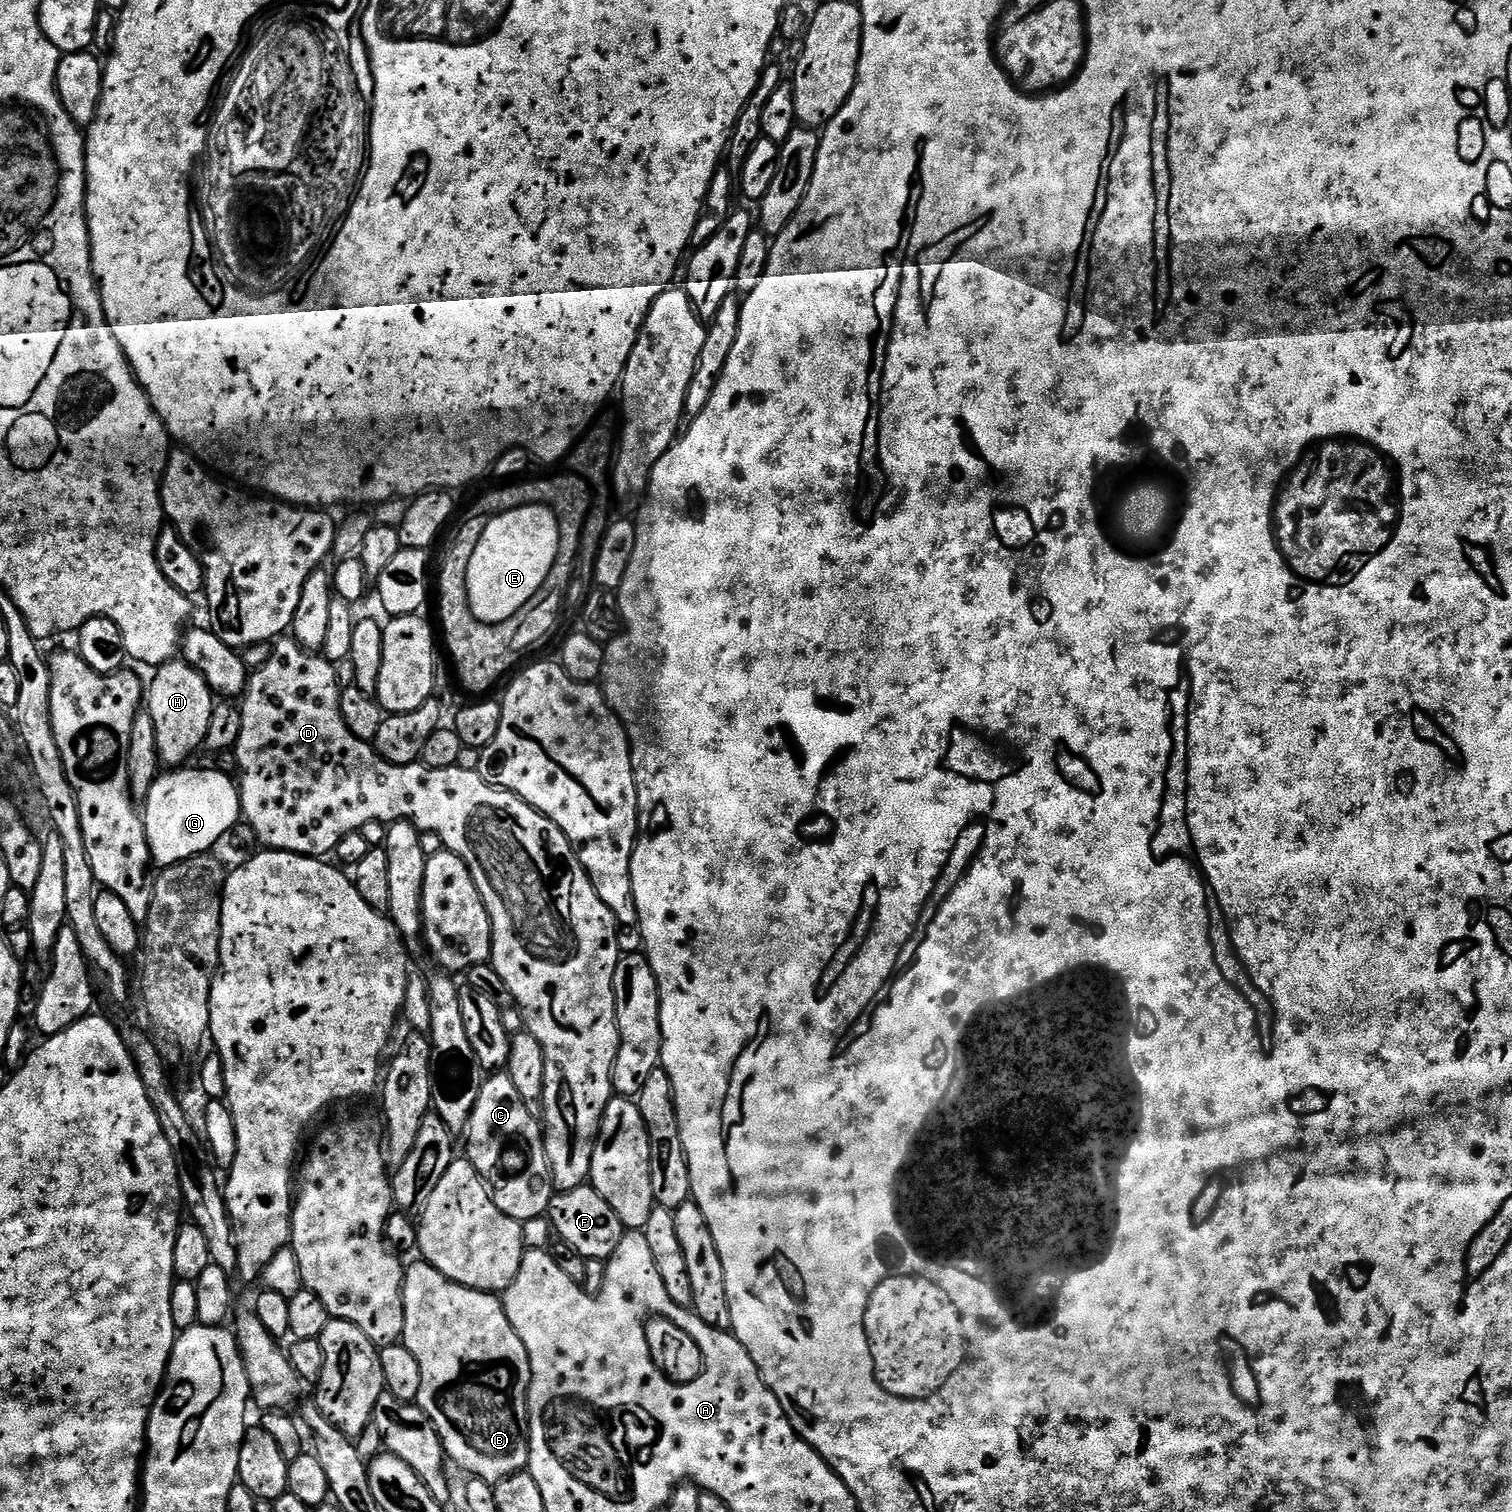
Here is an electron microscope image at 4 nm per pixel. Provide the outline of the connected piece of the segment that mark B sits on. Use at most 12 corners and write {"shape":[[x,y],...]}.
{"shape":[[404,1274],[402,1343],[444,1455],[528,1466],[526,1346],[503,1299]]}

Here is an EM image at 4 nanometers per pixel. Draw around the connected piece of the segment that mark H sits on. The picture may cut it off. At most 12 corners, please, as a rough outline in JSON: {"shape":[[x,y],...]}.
{"shape":[[183,659],[146,684],[161,765],[204,748],[211,686]]}

